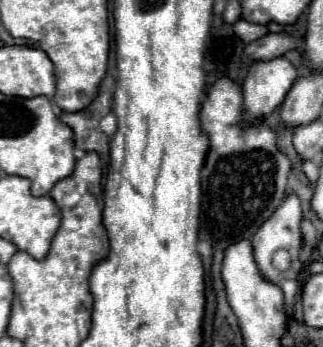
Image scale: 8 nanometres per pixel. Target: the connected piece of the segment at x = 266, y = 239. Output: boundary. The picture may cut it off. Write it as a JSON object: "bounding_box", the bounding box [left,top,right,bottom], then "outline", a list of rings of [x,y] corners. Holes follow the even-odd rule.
{"bounding_box":[252,194,302,312],"outline":[[[286,194],[286,198],[282,200],[282,204],[274,210],[274,214],[262,222],[262,226],[256,230],[256,234],[252,236],[252,246],[254,246],[254,258],[258,262],[258,268],[262,270],[264,278],[268,278],[270,282],[274,282],[276,286],[282,288],[284,292],[284,308],[288,312],[292,312],[292,306],[294,306],[294,294],[296,294],[296,288],[298,288],[298,282],[296,282],[296,276],[302,268],[302,262],[298,258],[298,252],[300,252],[300,242],[302,242],[302,234],[300,234],[300,220],[302,220],[302,208],[300,208],[300,198],[296,194]],[[278,250],[286,250],[290,254],[290,264],[286,270],[278,270],[274,266],[274,254]]]}

